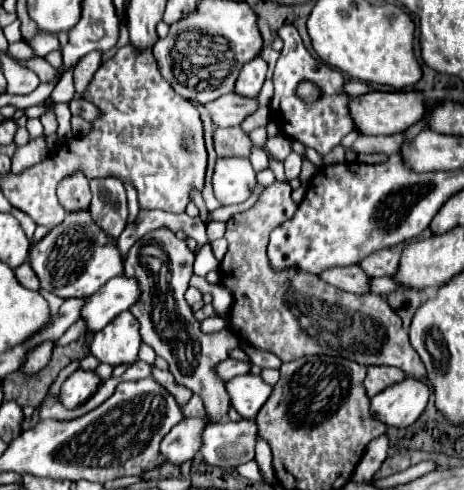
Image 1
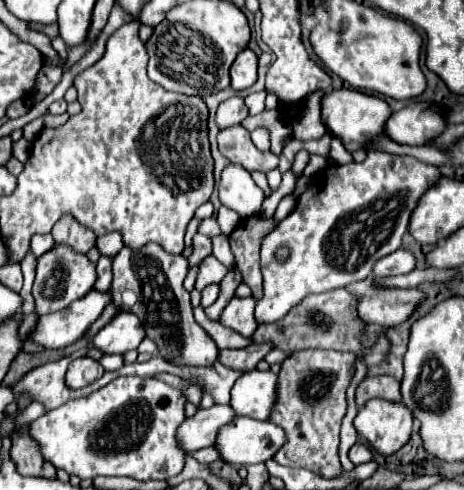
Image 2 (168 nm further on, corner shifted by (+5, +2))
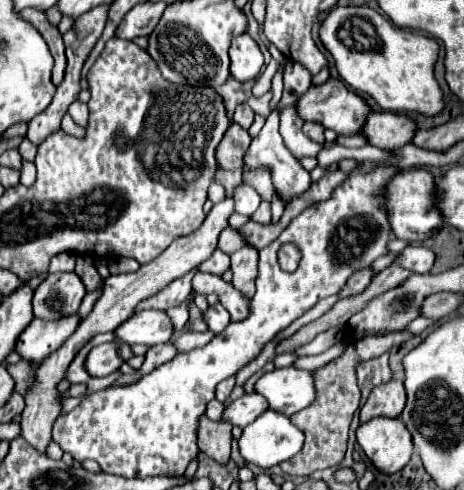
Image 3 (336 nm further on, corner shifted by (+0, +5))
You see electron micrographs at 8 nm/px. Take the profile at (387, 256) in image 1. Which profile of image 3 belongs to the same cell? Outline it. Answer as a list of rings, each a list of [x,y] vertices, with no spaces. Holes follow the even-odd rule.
[[[408,245],[396,259],[394,265],[402,265],[412,273],[428,273],[434,265],[434,253],[422,245]]]

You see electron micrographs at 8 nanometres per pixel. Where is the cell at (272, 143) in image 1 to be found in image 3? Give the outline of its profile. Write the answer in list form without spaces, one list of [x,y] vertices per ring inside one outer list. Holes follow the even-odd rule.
[[[232,123],[216,149],[218,165],[224,169],[242,169],[244,153],[248,149],[250,141],[252,141],[250,133],[246,129],[242,129],[238,123]]]

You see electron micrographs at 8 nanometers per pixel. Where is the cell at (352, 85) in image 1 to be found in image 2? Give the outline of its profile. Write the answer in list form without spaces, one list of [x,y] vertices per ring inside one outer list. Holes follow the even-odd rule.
[[[315,92],[305,108],[301,110],[301,114],[297,114],[297,118],[291,122],[293,126],[293,136],[299,140],[319,140],[327,128],[321,124],[321,96],[323,92]]]

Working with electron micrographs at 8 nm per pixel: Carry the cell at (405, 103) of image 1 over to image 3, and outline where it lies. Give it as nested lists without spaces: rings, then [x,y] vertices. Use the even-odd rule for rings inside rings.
[[[328,79],[324,85],[310,87],[300,97],[300,101],[296,103],[296,109],[298,109],[298,113],[304,121],[322,123],[326,129],[332,129],[338,135],[358,135],[358,133],[362,133],[364,121],[372,111],[370,105],[366,103],[366,99],[362,99],[354,91],[350,91],[340,79]]]

